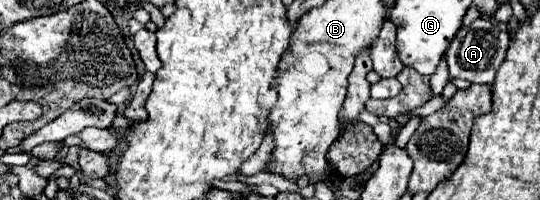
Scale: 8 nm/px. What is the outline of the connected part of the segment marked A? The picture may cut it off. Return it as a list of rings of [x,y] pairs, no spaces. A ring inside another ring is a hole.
[[[478,18],[470,24],[470,28],[462,28],[448,52],[446,52],[446,58],[448,58],[448,66],[450,66],[450,76],[452,78],[464,78],[464,80],[470,80],[470,82],[478,82],[478,84],[492,84],[494,78],[496,78],[496,72],[500,68],[500,64],[504,62],[504,56],[508,52],[508,44],[510,44],[510,34],[496,28],[490,20],[486,18]]]

